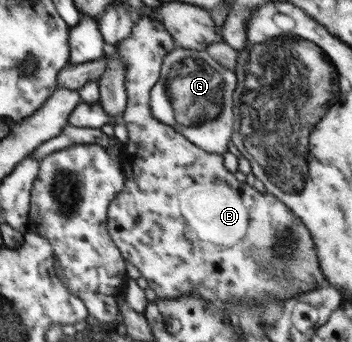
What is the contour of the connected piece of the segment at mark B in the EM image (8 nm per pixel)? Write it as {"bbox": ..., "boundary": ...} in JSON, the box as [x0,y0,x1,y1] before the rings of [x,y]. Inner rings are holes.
{"bbox":[106,17,327,326],"boundary":[[[140,17],[133,26],[133,31],[129,37],[120,41],[117,45],[117,53],[123,57],[123,65],[126,65],[126,94],[127,105],[124,109],[122,121],[128,129],[128,144],[122,145],[123,151],[119,155],[120,164],[122,165],[123,175],[125,176],[125,187],[119,192],[117,197],[111,201],[108,207],[108,218],[106,219],[109,235],[112,237],[113,243],[120,249],[123,259],[133,263],[139,269],[141,277],[148,281],[148,286],[157,293],[157,298],[177,299],[182,298],[182,294],[199,294],[200,298],[206,301],[206,308],[211,310],[213,314],[223,314],[231,320],[235,326],[238,325],[238,311],[234,308],[239,300],[243,300],[252,314],[262,323],[262,305],[265,293],[275,295],[281,301],[288,300],[291,297],[300,297],[305,292],[311,292],[315,288],[321,288],[327,285],[326,277],[323,275],[319,267],[318,255],[314,240],[309,233],[305,224],[297,217],[283,202],[276,199],[270,194],[261,194],[257,192],[247,182],[239,182],[235,178],[235,174],[229,172],[225,168],[223,156],[218,153],[209,153],[195,144],[192,144],[187,137],[175,131],[174,127],[161,123],[156,117],[153,117],[150,106],[150,91],[159,79],[159,71],[163,59],[176,47],[174,39],[165,26],[153,17]]]}

